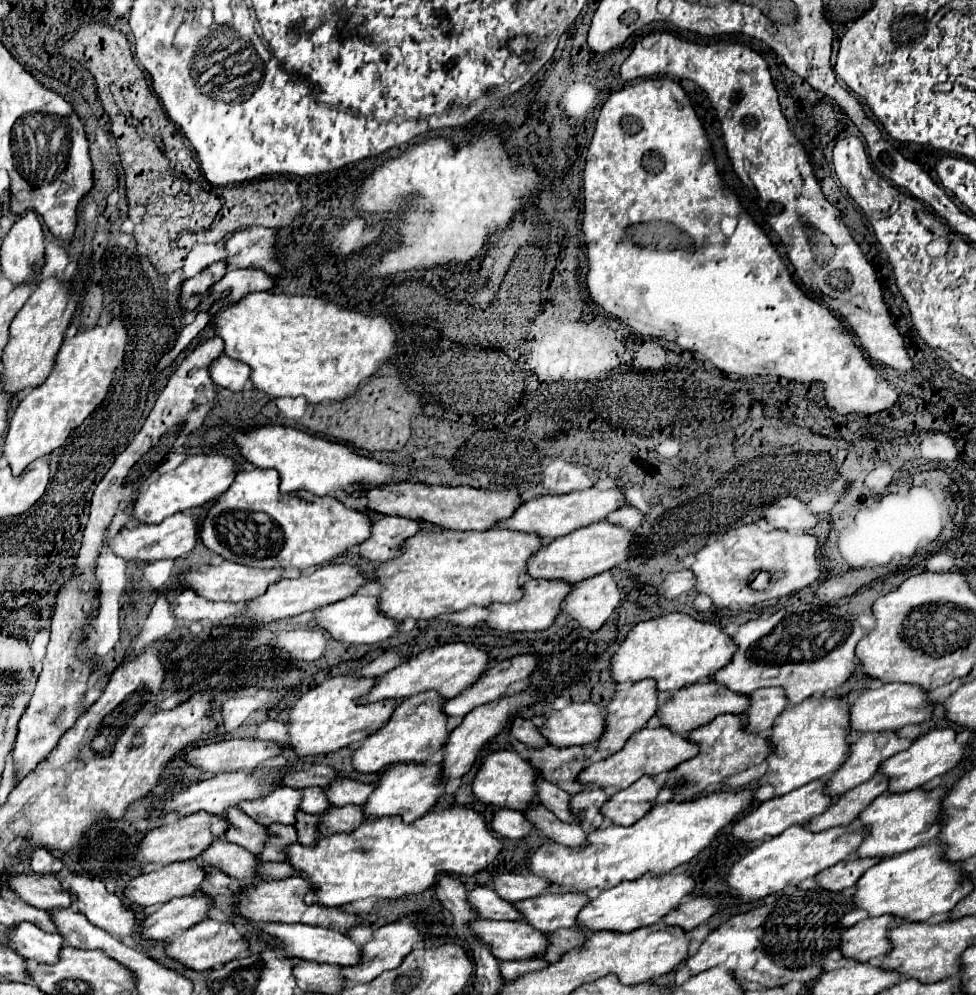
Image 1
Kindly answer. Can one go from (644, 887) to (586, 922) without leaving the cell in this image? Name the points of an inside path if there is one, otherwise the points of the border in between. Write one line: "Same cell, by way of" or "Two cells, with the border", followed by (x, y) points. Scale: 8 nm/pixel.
Same cell, by way of (608, 917)

